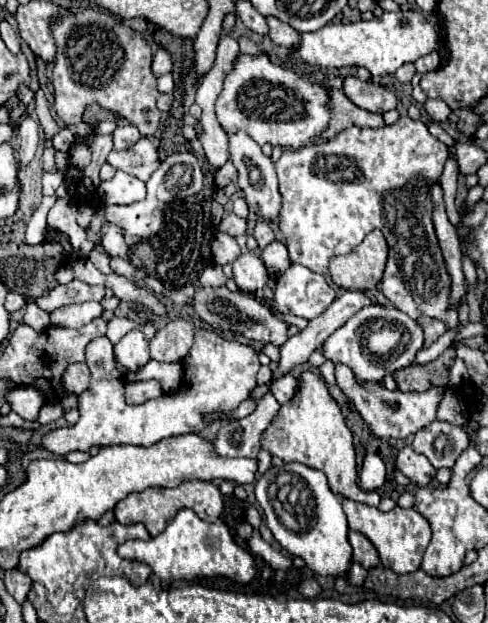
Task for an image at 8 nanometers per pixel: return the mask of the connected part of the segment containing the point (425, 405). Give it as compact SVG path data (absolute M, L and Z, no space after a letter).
M337 365L335 375L337 375L337 385L353 401L353 405L361 413L363 421L373 429L373 433L379 439L387 439L387 437L405 439L405 437L417 433L419 429L427 427L429 423L433 423L437 407L445 393L445 389L441 389L441 387L431 387L425 393L403 393L403 391L389 391L383 385L359 385L353 371L347 365Z

